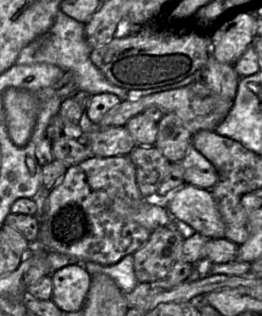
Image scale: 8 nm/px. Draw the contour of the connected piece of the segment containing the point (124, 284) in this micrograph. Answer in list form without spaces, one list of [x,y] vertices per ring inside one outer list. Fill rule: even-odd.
[[[133,254],[123,257],[113,265],[101,265],[93,262],[83,265],[91,275],[100,273],[109,276],[125,295],[131,293],[139,283],[134,272]]]

